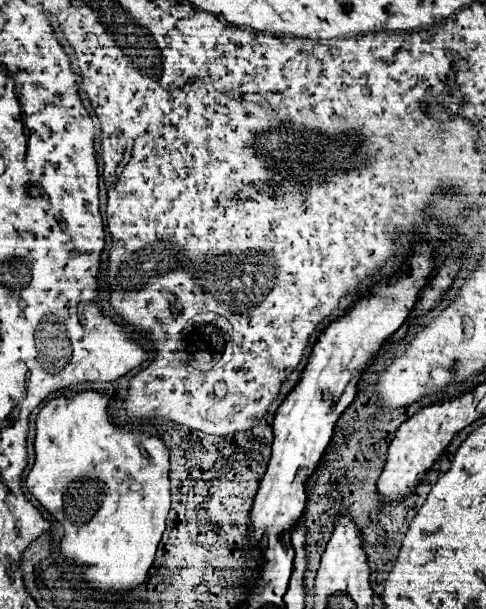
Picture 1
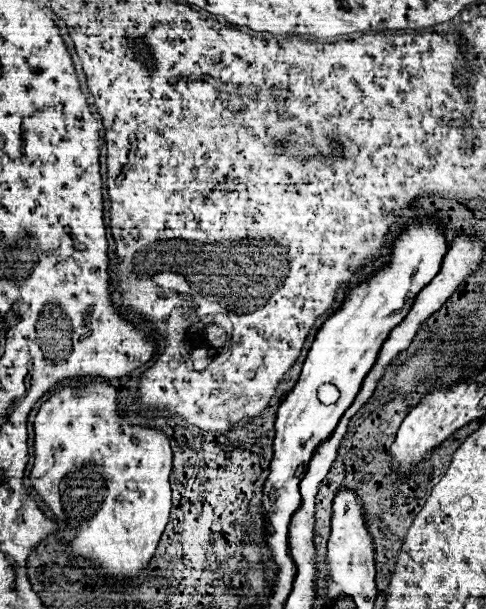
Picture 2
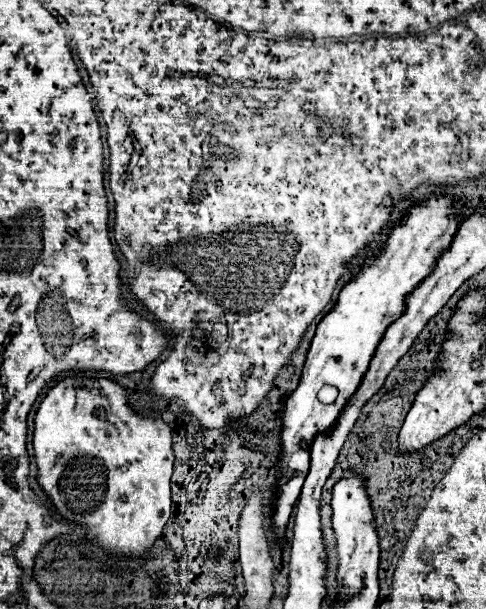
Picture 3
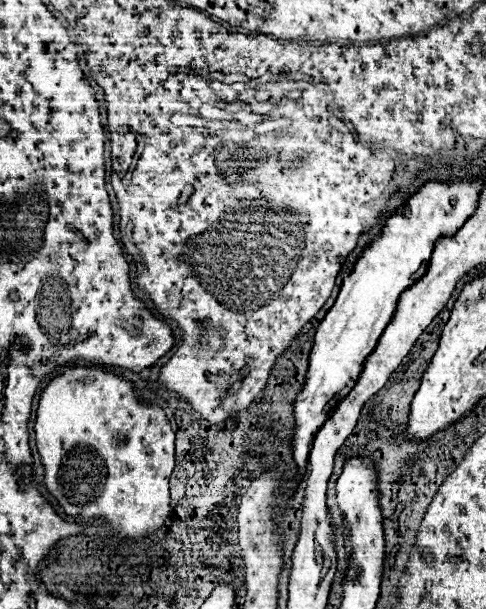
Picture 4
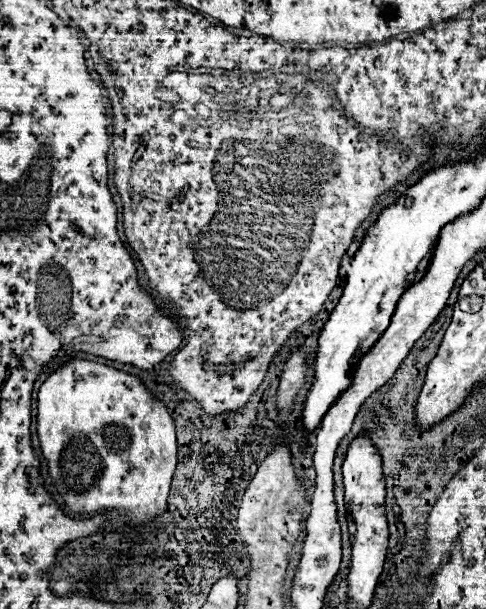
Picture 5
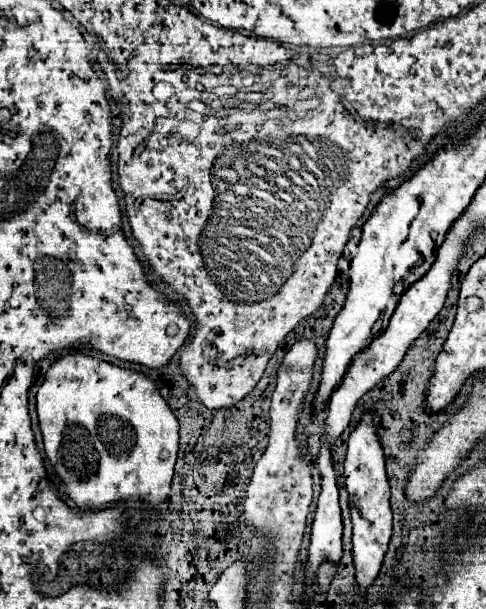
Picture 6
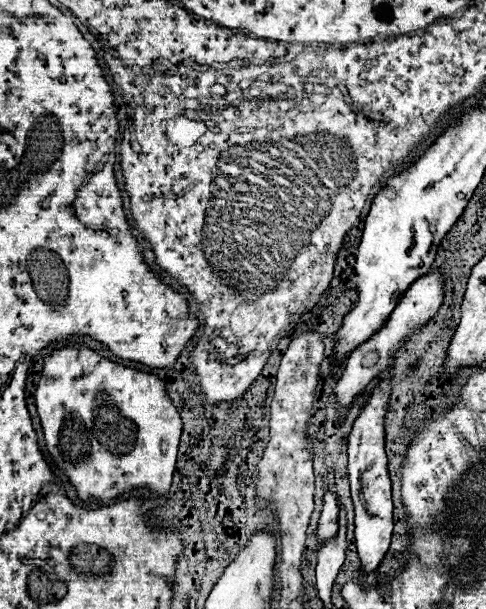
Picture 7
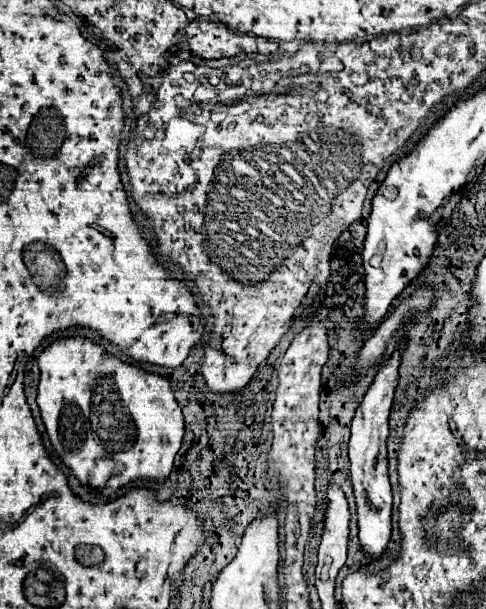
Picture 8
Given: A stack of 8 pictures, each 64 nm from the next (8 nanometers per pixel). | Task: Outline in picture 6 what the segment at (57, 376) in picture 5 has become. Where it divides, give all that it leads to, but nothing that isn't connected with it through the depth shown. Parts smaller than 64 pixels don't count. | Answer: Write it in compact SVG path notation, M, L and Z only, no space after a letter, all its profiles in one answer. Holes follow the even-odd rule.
M82 352L62 354L56 362L52 362L42 386L38 388L36 408L46 458L66 486L68 496L80 508L126 500L142 500L156 506L166 500L178 454L178 420L168 402L160 396L152 378Z

